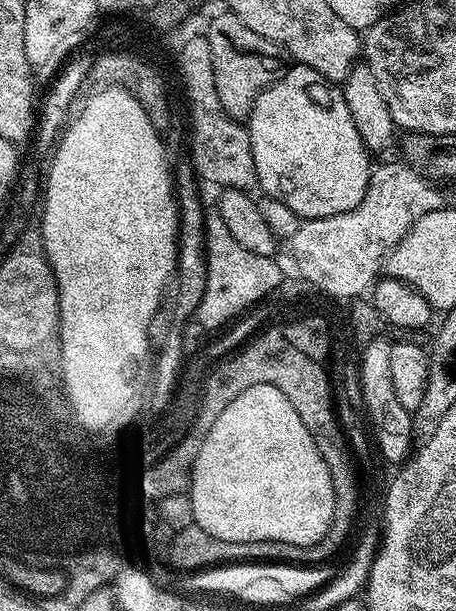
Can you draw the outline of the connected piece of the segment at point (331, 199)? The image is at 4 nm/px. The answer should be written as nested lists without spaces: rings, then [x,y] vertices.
[[[293,64],[287,73],[283,73],[274,84],[266,87],[262,91],[262,95],[258,95],[258,99],[252,108],[252,116],[247,118],[246,128],[254,151],[254,167],[256,168],[259,188],[264,188],[263,192],[267,196],[278,199],[278,203],[286,203],[286,207],[290,207],[290,211],[297,213],[301,219],[338,215],[342,211],[350,211],[354,207],[358,207],[358,203],[362,203],[362,195],[366,195],[366,187],[368,186],[368,174],[370,172],[368,157],[370,157],[370,153],[364,148],[362,139],[358,135],[358,127],[354,127],[354,123],[350,119],[350,111],[346,107],[343,92],[335,84],[328,82],[325,77],[318,75],[318,71],[314,71],[305,65]]]

